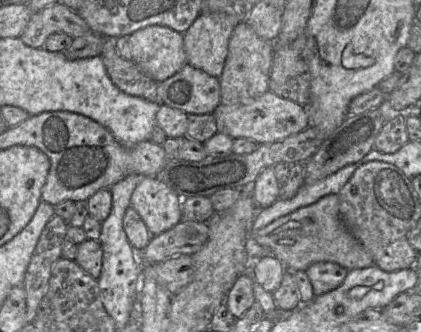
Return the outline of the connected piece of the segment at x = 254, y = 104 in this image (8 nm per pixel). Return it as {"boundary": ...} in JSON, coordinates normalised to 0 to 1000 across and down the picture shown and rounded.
{"boundary":[[[637,271],[589,313],[520,313],[506,337],[518,395],[532,398],[553,419],[580,413],[613,434],[648,431],[710,401],[734,380],[727,322],[694,301],[677,298]]]}

